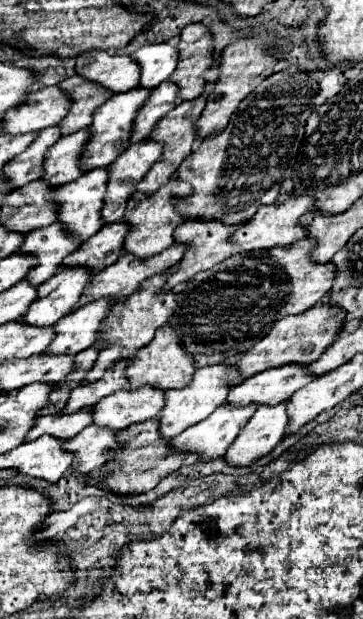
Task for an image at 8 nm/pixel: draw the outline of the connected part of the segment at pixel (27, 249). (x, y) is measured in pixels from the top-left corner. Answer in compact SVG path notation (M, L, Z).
M51 224L49 228L37 228L29 232L17 250L19 254L31 254L35 256L35 266L27 272L25 280L31 286L39 286L51 276L57 274L61 268L61 260L75 252L75 248L81 246L77 238L71 238L65 230L61 230L61 224Z

